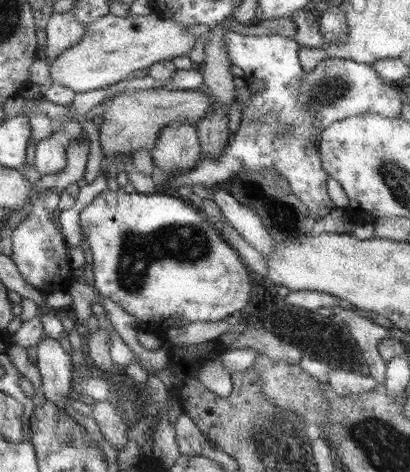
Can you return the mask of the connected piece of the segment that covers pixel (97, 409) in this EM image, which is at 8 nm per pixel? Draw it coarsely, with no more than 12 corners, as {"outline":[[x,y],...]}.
{"outline":[[113,400],[95,401],[93,420],[105,442],[123,450],[130,425]]}

